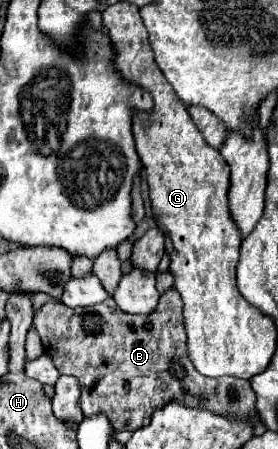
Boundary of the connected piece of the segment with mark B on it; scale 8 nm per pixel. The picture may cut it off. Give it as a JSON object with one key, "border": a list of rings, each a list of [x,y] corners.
{"border":[[[168,290],[160,296],[158,308],[148,316],[134,316],[122,312],[116,302],[104,300],[102,304],[94,304],[90,308],[68,308],[60,300],[48,300],[42,308],[34,314],[34,328],[38,330],[44,350],[50,354],[54,366],[58,366],[60,374],[76,376],[82,384],[82,412],[84,416],[106,414],[114,428],[120,430],[136,430],[142,426],[146,416],[152,416],[158,408],[166,406],[168,400],[178,400],[190,408],[206,408],[218,414],[232,414],[234,418],[242,418],[254,426],[250,414],[258,416],[256,412],[256,394],[252,392],[248,380],[238,380],[230,376],[222,378],[208,378],[202,376],[188,358],[186,350],[186,330],[182,320],[182,300],[176,290]]]}

